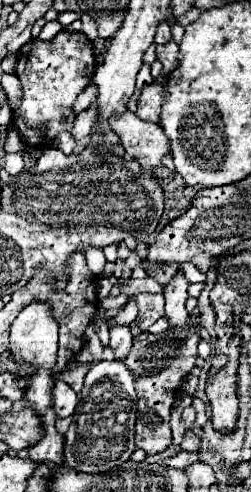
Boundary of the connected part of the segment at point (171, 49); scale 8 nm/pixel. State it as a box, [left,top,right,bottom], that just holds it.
[156,43,179,75]

